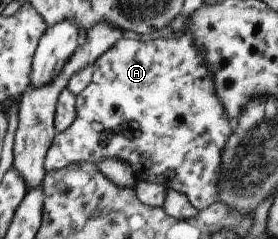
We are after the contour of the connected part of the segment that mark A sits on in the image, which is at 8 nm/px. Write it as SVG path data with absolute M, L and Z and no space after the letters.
M185 32L180 33L177 38L170 37L170 39L156 38L142 41L142 39L120 37L118 41L114 41L114 45L110 45L110 47L93 62L90 83L88 83L80 93L75 95L76 115L72 123L70 123L63 132L55 134L52 138L52 143L44 156L44 169L46 169L46 172L54 171L65 165L81 161L90 161L90 163L97 165L100 159L112 157L112 159L126 161L130 165L132 173L136 177L136 181L152 181L152 183L163 185L167 190L172 189L183 193L194 206L194 209L198 211L208 205L212 205L212 203L216 202L216 197L218 197L218 169L220 169L222 147L224 143L226 143L231 130L230 119L226 117L226 113L224 113L224 109L222 109L222 105L220 105L220 101L218 97L216 97L210 69L206 67L206 61L204 61L202 57L204 57L204 53L194 47L192 37Z

